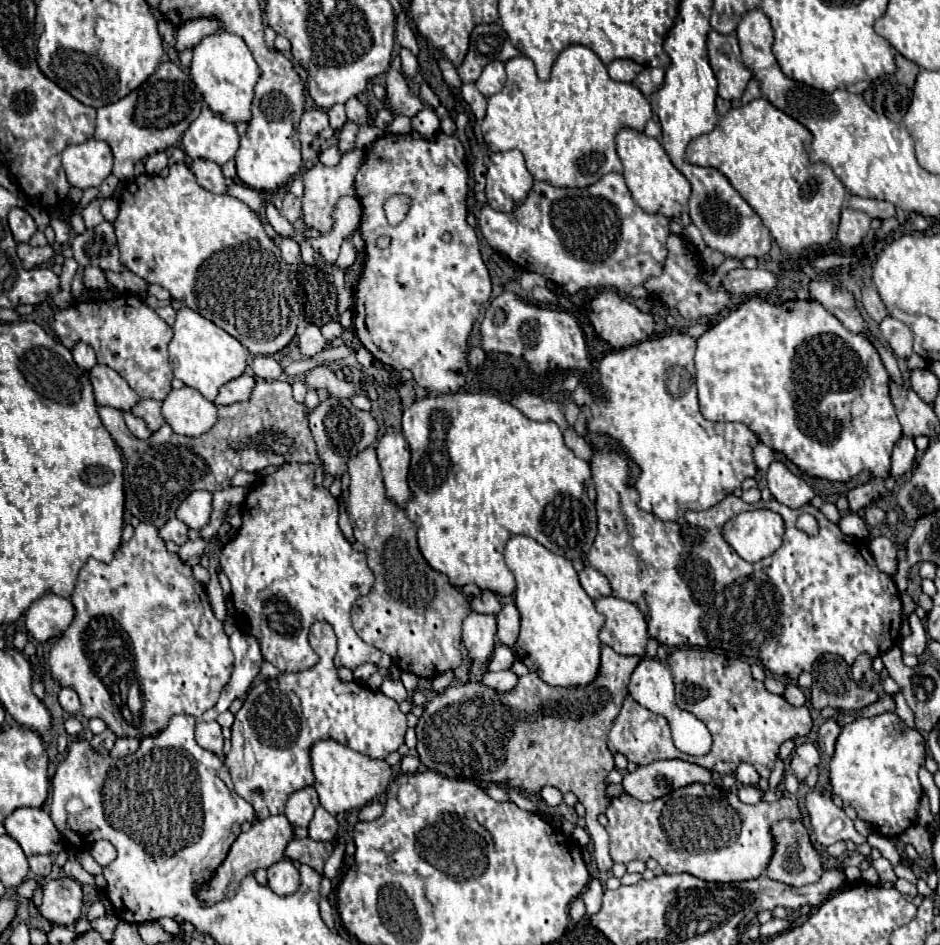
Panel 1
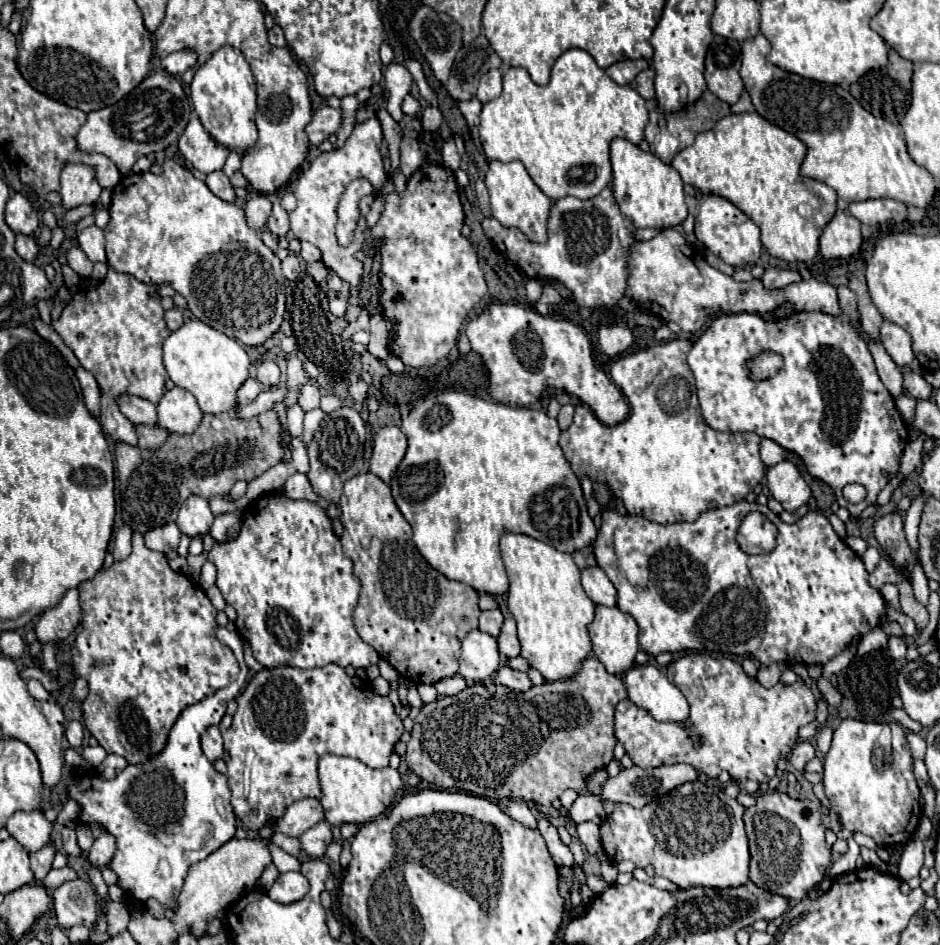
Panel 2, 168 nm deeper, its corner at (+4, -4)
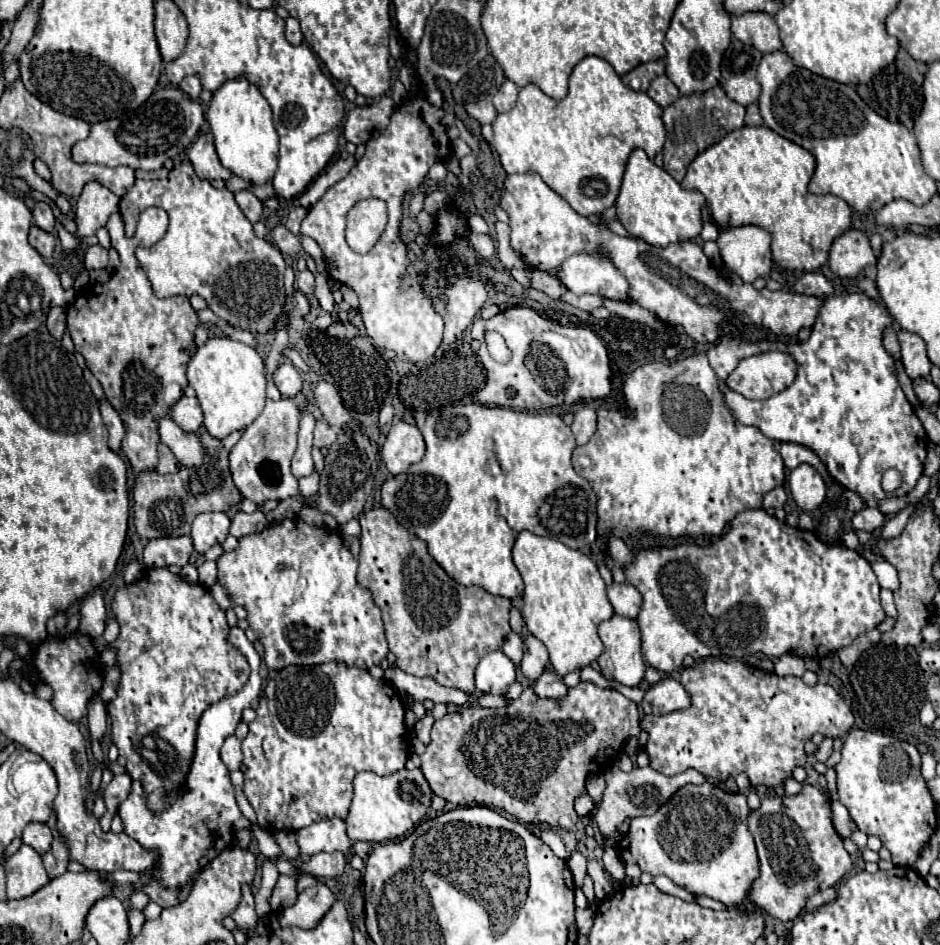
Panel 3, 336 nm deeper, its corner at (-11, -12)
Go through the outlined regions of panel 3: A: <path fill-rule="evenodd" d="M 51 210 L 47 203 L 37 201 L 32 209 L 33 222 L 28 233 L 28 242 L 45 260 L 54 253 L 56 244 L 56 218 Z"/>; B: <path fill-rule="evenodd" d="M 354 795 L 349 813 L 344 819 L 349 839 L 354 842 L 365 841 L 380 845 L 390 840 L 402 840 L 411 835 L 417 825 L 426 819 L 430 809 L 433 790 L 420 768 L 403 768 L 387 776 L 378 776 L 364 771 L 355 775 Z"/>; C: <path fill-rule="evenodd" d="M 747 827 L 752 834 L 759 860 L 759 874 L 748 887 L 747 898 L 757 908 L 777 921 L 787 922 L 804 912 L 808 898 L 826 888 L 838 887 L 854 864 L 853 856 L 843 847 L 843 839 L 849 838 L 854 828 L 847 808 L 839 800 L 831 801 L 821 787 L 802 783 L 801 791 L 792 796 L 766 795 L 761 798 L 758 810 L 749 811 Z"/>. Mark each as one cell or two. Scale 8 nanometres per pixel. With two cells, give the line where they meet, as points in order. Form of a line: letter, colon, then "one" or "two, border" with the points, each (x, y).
A: two, border (33, 223), (36, 223), (46, 231), (54, 233)
B: one
C: two, border (832, 802), (831, 823), (842, 839)

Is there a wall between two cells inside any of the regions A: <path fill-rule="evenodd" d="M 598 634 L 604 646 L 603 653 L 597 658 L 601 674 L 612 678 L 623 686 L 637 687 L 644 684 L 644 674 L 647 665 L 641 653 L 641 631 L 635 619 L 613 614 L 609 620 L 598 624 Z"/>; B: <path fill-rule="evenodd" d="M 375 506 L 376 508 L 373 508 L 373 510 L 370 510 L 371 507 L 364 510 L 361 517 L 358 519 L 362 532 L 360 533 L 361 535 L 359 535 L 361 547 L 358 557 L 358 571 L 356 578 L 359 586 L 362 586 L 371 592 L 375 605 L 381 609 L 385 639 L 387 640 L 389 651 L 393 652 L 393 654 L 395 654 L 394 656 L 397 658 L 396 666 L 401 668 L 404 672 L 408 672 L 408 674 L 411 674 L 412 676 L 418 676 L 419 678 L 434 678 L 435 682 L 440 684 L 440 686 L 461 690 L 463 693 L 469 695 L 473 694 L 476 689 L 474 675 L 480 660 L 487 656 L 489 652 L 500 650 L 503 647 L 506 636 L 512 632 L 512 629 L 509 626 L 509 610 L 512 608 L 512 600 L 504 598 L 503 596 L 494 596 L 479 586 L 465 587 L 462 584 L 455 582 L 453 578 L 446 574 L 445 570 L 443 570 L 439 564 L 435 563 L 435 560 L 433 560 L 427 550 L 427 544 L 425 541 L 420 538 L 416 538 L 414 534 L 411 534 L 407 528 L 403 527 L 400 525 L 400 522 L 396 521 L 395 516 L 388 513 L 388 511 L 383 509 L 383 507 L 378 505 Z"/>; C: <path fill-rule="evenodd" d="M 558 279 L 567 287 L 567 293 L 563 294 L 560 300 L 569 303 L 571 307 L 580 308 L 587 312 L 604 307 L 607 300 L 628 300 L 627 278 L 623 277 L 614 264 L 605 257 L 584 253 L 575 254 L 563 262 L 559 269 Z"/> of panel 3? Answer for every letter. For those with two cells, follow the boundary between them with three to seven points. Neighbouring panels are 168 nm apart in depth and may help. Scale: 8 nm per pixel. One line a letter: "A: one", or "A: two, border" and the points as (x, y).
A: one
B: one
C: two, border (567, 291), (578, 294), (599, 293), (607, 299)

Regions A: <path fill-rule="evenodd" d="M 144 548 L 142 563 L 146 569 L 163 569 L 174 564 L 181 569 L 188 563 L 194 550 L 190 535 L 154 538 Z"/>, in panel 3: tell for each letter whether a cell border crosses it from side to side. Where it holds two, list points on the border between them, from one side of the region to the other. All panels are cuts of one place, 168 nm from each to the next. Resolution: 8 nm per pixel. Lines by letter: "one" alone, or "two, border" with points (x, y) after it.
A: one

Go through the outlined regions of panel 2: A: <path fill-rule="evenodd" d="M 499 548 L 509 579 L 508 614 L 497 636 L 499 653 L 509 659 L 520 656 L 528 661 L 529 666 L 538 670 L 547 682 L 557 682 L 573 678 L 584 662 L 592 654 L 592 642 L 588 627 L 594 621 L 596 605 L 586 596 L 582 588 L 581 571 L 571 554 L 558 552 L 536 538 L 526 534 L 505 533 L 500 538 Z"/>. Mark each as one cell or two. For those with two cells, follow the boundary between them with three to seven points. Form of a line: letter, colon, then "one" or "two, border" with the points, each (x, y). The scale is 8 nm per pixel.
A: two, border (508, 614), (513, 617), (516, 624), (519, 654)

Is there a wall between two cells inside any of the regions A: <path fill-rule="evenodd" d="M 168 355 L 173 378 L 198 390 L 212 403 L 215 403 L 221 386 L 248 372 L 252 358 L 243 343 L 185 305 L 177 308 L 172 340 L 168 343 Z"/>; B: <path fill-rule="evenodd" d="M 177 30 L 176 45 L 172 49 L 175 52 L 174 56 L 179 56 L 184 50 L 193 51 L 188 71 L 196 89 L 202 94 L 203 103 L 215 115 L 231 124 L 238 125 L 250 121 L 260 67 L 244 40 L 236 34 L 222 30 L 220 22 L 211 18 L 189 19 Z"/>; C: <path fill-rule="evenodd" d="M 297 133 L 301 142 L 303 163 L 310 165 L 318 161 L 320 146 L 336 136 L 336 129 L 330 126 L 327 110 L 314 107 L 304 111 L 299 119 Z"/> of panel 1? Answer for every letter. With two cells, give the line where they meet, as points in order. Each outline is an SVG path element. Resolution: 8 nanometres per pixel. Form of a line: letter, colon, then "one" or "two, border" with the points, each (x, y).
A: one
B: two, border (220, 29), (204, 37), (191, 49)
C: one

